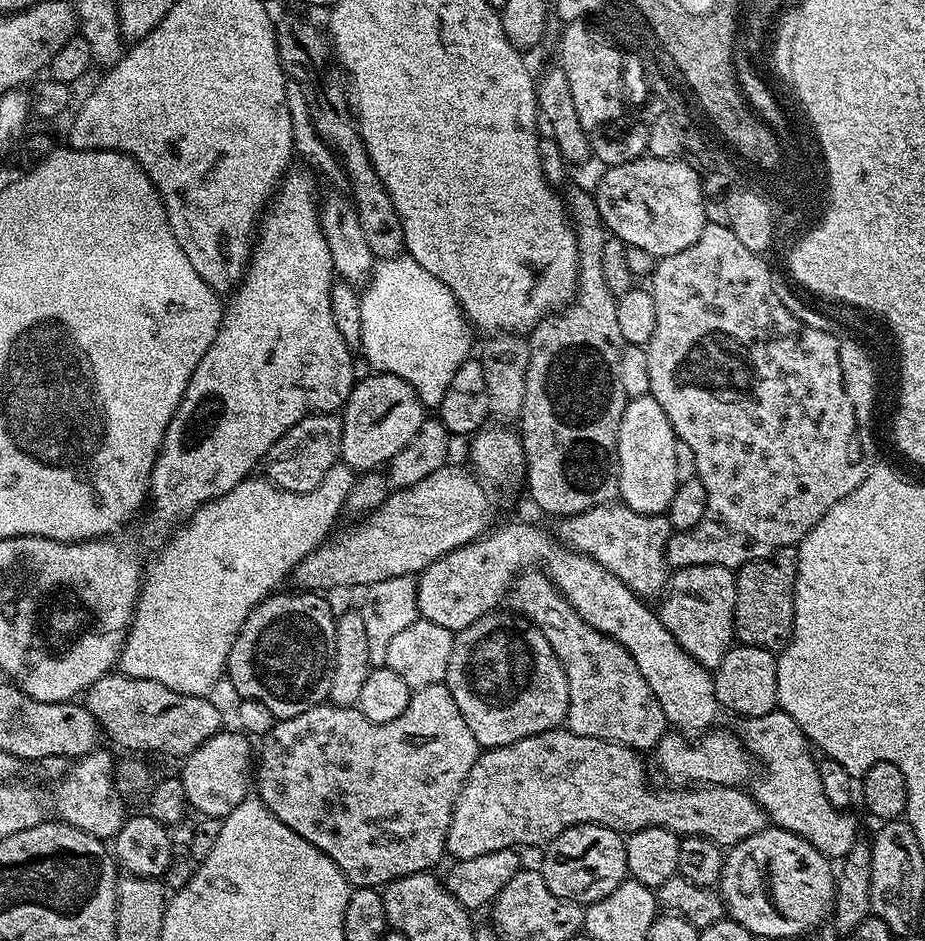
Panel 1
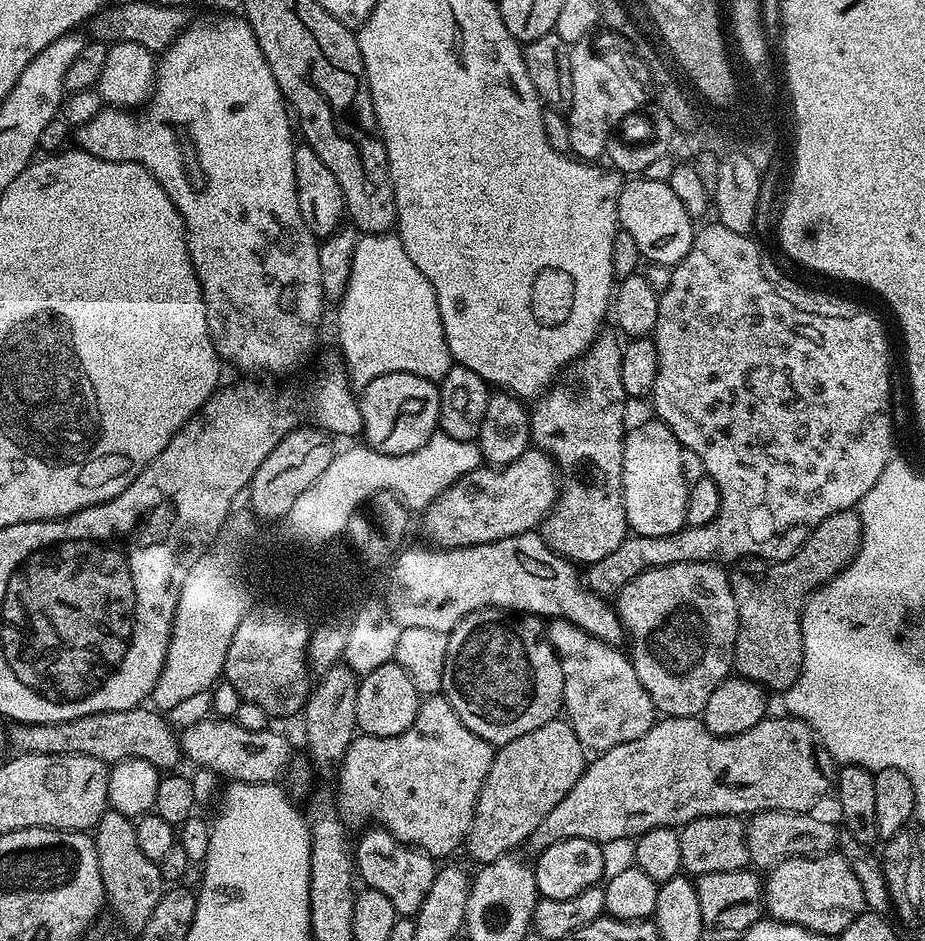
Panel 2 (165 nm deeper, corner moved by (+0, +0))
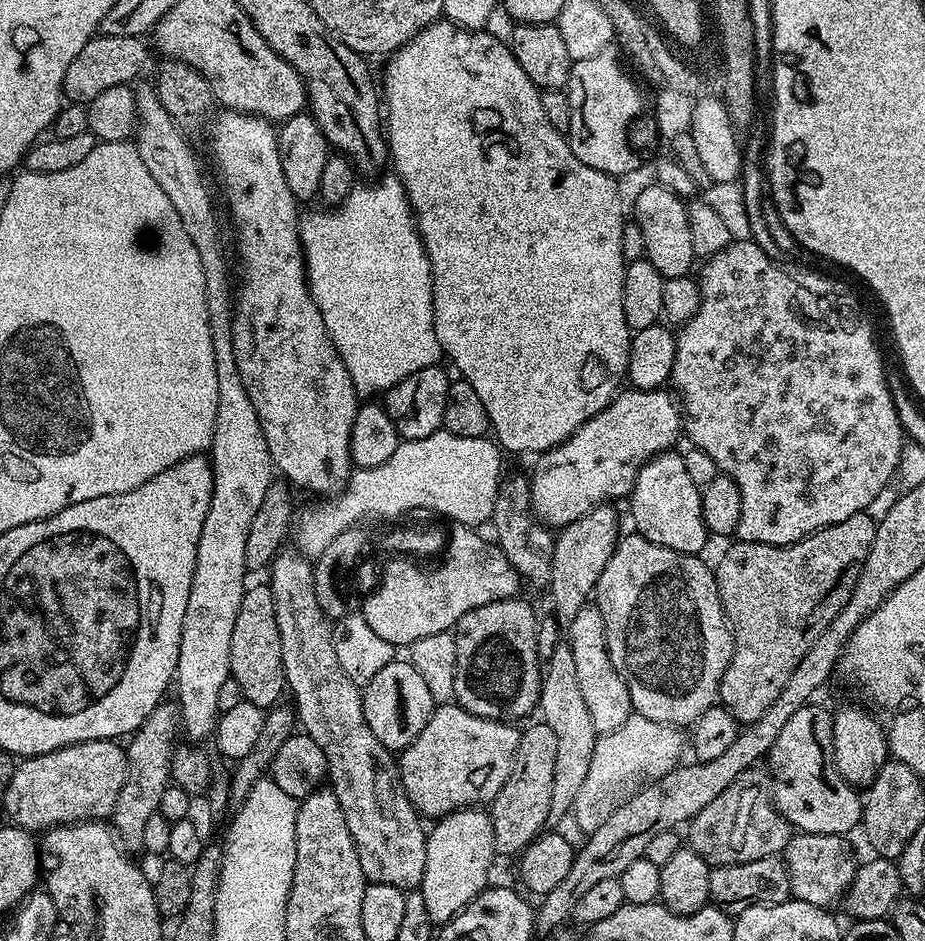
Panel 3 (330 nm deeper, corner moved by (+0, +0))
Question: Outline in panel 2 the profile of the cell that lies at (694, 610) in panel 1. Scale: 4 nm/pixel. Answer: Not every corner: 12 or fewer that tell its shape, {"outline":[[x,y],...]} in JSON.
{"outline":[[719,563],[648,568],[614,597],[657,713],[695,716],[734,668]]}

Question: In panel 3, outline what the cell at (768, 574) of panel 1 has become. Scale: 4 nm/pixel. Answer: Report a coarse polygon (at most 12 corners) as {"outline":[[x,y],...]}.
{"outline":[[867,511],[714,564],[732,657],[718,700],[774,706],[850,602]]}

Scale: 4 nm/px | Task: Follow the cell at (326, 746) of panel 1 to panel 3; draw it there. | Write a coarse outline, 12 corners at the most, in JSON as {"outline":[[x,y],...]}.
{"outline":[[433,707],[398,756],[424,818],[491,805],[515,723]]}

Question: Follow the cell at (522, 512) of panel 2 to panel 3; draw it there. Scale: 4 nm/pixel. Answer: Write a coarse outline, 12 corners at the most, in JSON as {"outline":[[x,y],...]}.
{"outline":[[629,387],[530,471],[552,530],[627,497],[682,436],[671,391]]}

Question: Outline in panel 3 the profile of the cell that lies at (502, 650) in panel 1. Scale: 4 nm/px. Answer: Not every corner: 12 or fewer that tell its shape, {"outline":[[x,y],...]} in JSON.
{"outline":[[495,600],[456,623],[454,700],[478,718],[537,711],[538,616]]}

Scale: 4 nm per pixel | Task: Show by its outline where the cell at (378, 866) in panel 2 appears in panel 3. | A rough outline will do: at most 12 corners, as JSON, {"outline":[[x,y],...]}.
{"outline":[[313,561],[270,565],[287,691],[368,884],[419,889],[426,828],[334,654]]}

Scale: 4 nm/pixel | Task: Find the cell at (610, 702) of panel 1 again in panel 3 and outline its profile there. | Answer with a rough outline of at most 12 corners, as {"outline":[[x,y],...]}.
{"outline":[[600,611],[566,625],[578,687],[597,734],[634,709],[610,662]]}

